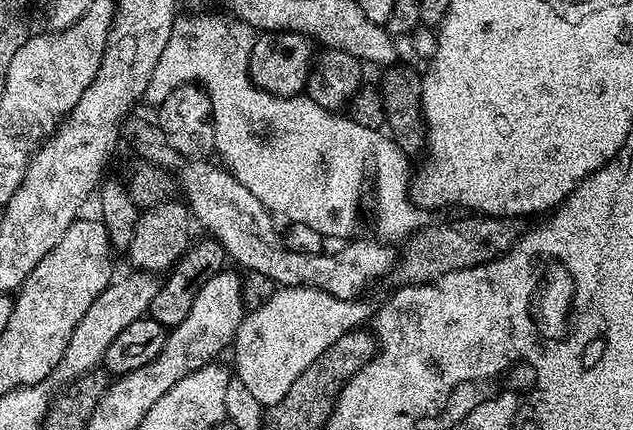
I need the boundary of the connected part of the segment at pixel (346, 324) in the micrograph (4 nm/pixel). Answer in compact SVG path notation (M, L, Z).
M278 286L273 295L263 305L252 308L241 320L237 337L231 344L233 351L233 363L235 368L235 379L245 386L245 391L257 403L262 403L262 408L268 409L275 406L291 389L295 377L319 357L331 345L339 341L349 331L356 331L362 325L368 324L376 315L382 305L382 300L365 299L358 297L356 299L340 299L331 293L327 293L322 287L282 287Z

